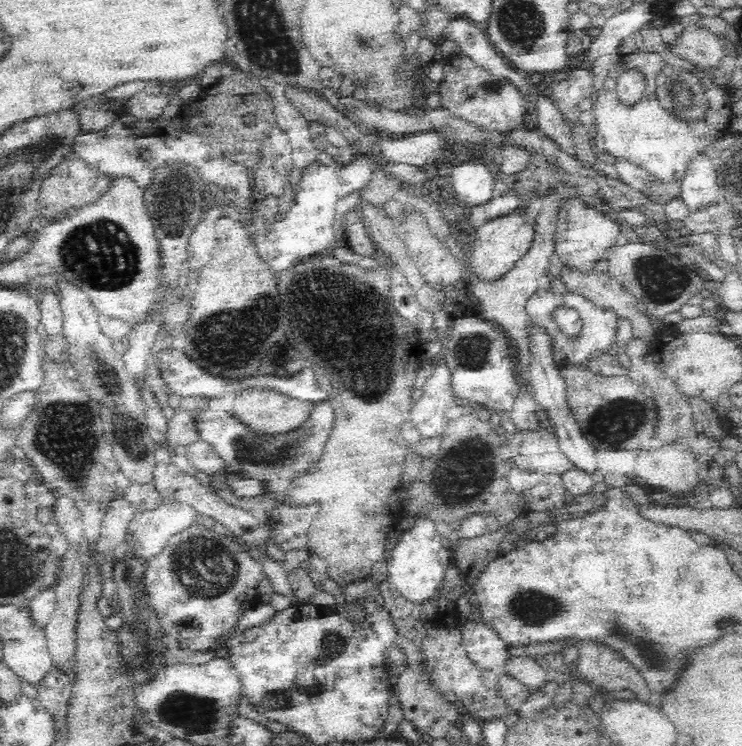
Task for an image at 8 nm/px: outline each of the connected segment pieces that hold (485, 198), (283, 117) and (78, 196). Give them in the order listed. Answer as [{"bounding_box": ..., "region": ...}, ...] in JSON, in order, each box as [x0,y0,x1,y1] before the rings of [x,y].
[{"bounding_box":[449,161,496,208],"region":[[[468,161],[455,163],[449,171],[454,195],[468,208],[486,204],[496,195],[494,169]]]},{"bounding_box":[260,78,321,169],"region":[[[260,78],[262,86],[272,95],[274,115],[279,128],[288,133],[293,148],[293,164],[300,169],[316,161],[321,150],[316,148],[310,134],[310,122],[306,121],[299,110],[292,106],[285,97],[283,88],[278,87],[272,79]]]},{"bounding_box":[37,156,111,221],"region":[[[73,156],[62,159],[60,164],[51,168],[40,181],[40,190],[37,200],[39,217],[47,221],[57,218],[57,214],[71,207],[79,209],[83,204],[96,200],[111,183],[111,177],[90,166],[86,161]]]}]

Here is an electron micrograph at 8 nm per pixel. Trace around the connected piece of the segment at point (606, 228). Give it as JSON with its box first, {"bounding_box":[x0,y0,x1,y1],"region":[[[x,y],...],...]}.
{"bounding_box":[555,200,620,273],"region":[[[565,200],[561,202],[558,213],[558,222],[555,226],[555,252],[558,254],[563,266],[580,273],[594,270],[594,263],[606,256],[610,246],[616,246],[616,238],[620,228],[598,210],[592,210],[580,200]]]}

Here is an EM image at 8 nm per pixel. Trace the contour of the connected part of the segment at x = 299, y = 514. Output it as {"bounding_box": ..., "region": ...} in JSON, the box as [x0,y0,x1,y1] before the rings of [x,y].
{"bounding_box":[267,505,318,552],"region":[[[281,505],[274,509],[267,521],[274,530],[273,540],[284,552],[300,550],[308,545],[308,530],[313,518],[317,515],[318,508],[288,507]]]}

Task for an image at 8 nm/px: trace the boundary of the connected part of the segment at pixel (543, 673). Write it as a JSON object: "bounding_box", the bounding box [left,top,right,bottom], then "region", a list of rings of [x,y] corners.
{"bounding_box":[499,656,548,691],"region":[[[511,656],[499,672],[506,672],[522,681],[530,690],[534,691],[547,681],[548,670],[542,668],[536,656]]]}

